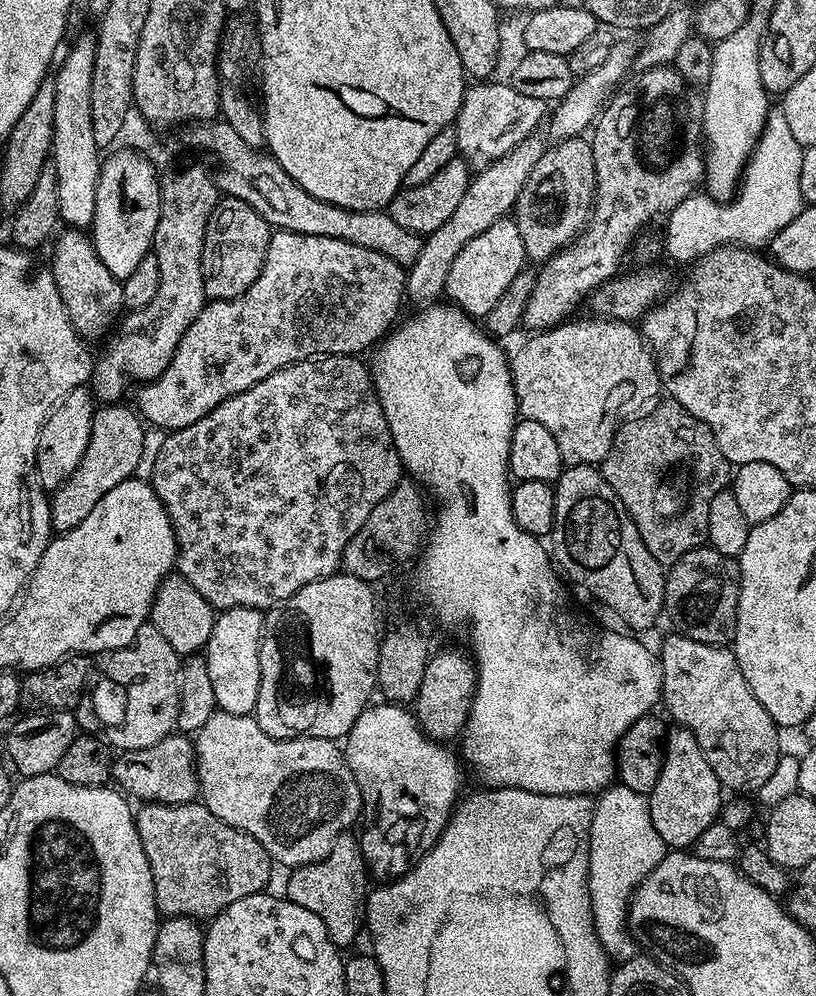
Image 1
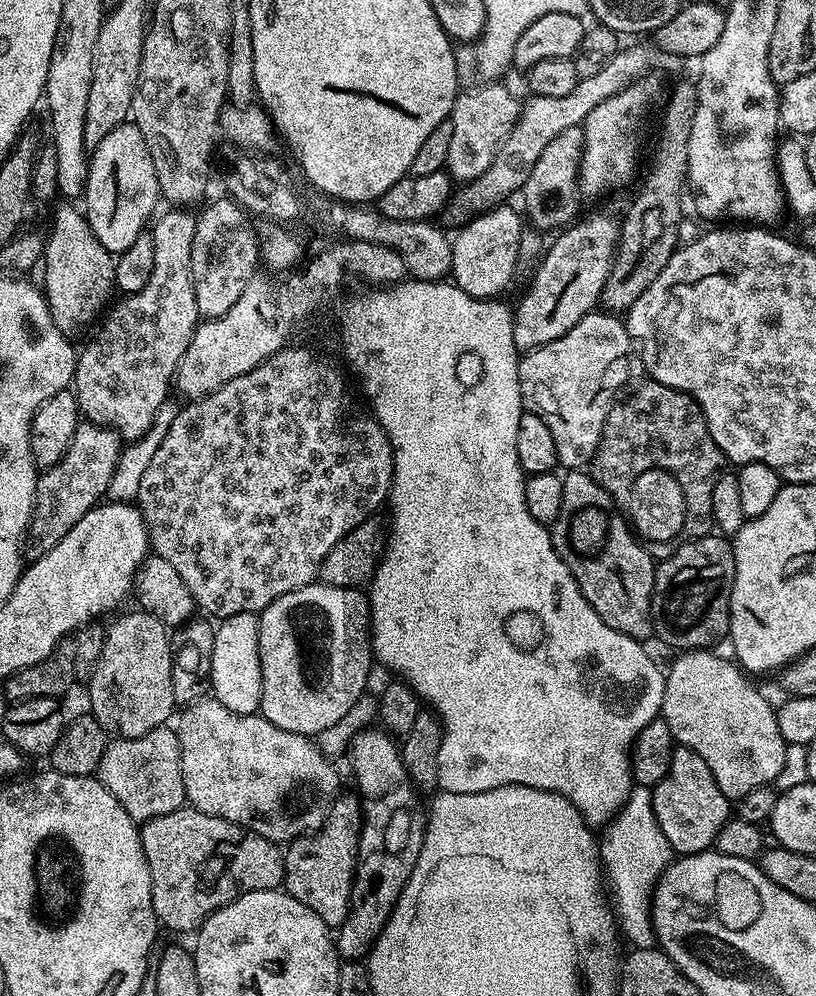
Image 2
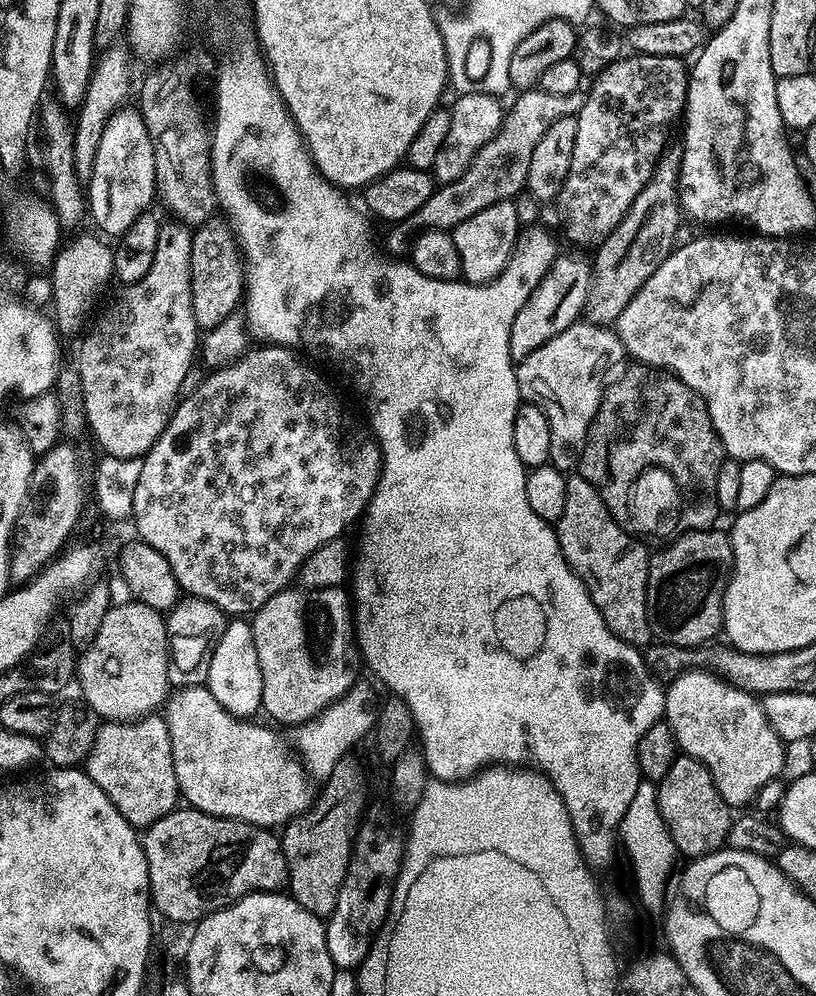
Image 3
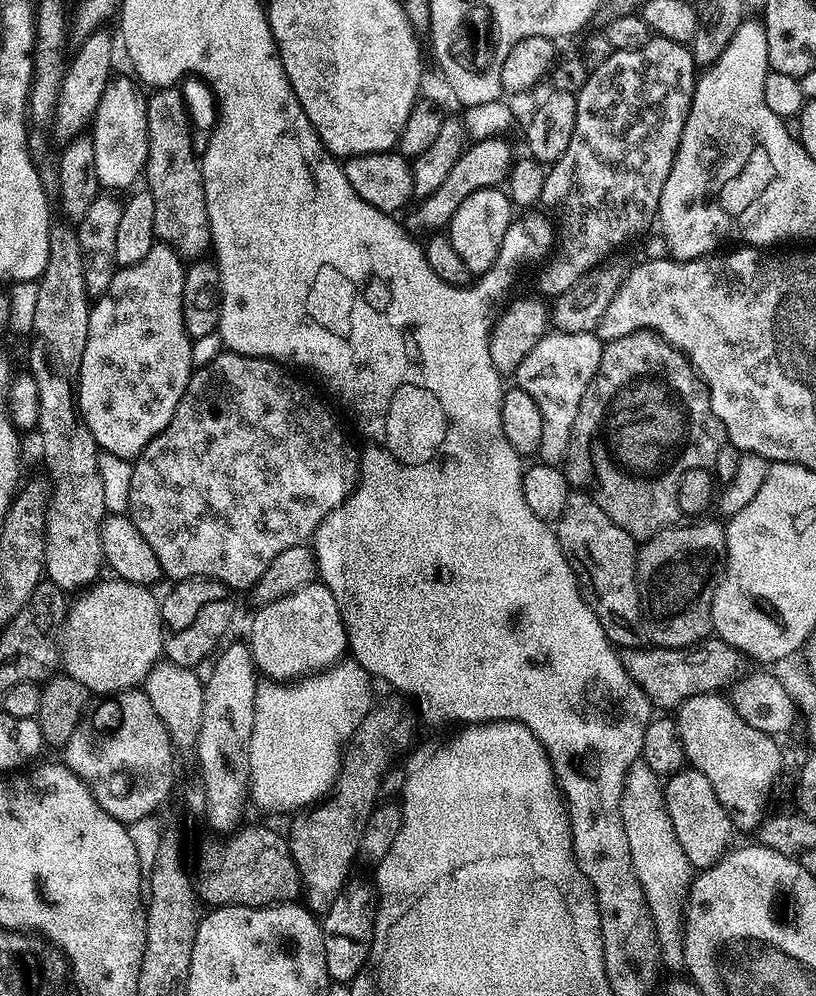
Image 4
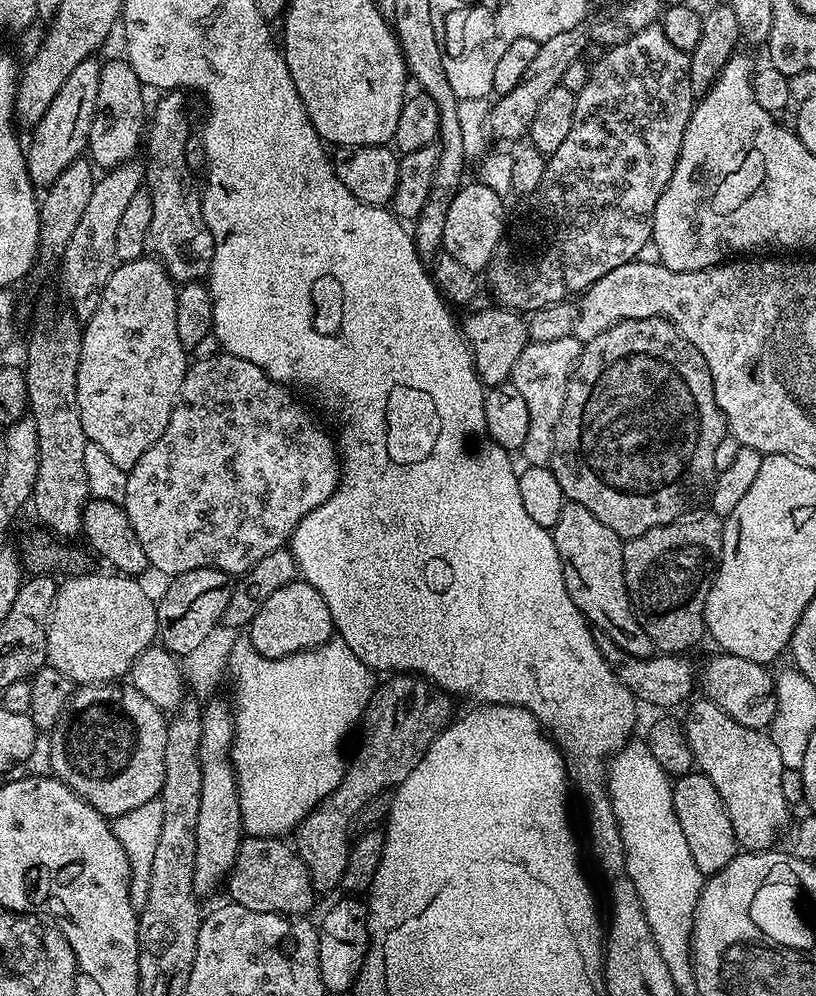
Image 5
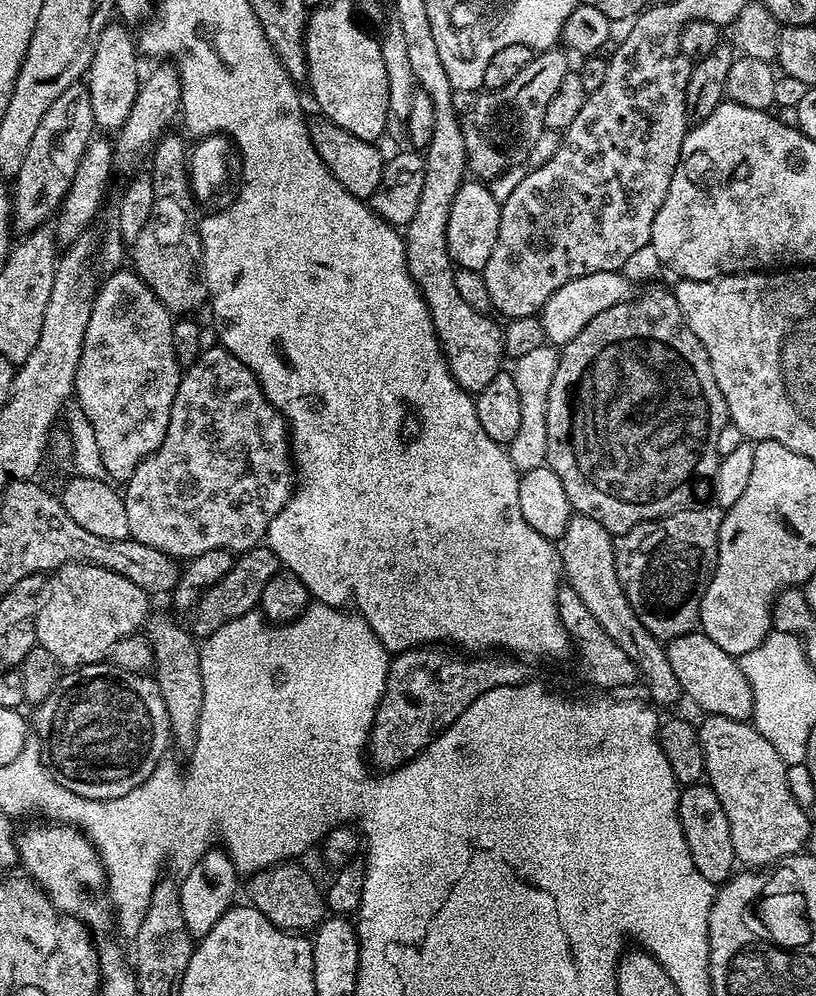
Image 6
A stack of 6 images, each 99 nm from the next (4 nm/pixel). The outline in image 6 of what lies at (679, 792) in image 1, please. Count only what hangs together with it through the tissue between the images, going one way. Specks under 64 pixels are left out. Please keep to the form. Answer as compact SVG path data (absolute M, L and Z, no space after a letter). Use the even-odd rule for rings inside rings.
M707 782L687 785L680 793L678 818L690 858L694 858L694 866L698 866L698 874L702 874L702 878L711 884L727 884L737 871L738 861L734 854L734 842L730 838L726 810L722 810L722 802L718 802L718 794L714 794L712 785Z

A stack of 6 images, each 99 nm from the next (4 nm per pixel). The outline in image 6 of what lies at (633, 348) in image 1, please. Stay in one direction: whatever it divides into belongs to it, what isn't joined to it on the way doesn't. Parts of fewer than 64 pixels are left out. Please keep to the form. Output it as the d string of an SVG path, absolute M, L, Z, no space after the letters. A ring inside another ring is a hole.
M545 342L537 348L528 346L510 368L514 378L514 387L518 390L518 398L522 398L522 423L518 426L518 434L506 446L512 465L517 472L523 474L546 464L546 400L550 398L550 382L554 382L554 370L558 370L560 353L553 345Z

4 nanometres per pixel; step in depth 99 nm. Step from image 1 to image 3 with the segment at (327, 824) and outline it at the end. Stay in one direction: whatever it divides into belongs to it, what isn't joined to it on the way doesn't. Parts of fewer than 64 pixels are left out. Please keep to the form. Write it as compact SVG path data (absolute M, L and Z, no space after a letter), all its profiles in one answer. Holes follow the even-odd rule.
M191 684L189 688L177 687L167 697L162 715L170 734L174 778L180 788L180 796L188 799L185 800L187 807L219 816L222 820L241 820L269 830L287 824L312 807L314 792L308 789L310 778L293 757L292 761L284 753L279 734L260 724L252 724L256 722L251 719L229 714L204 684Z

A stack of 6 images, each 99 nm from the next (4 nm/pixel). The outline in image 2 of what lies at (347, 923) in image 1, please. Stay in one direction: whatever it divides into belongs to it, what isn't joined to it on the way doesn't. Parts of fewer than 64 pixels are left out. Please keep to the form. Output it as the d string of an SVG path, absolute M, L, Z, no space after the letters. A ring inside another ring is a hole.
M341 794L330 806L327 818L320 831L315 834L299 836L287 845L284 852L284 882L283 891L290 893L302 906L310 906L322 922L326 922L329 929L339 929L342 921L348 917L348 910L352 903L352 881L356 874L356 855L360 845L360 825L362 823L362 801L359 795Z

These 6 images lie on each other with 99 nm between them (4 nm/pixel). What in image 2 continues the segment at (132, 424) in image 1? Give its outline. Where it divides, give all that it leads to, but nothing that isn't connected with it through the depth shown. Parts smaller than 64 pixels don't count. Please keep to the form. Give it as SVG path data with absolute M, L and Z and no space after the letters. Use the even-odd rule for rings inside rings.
M81 422L74 430L74 438L62 457L53 468L45 468L36 478L36 501L32 507L32 520L26 533L26 556L29 561L37 560L46 550L54 547L62 537L82 518L105 499L108 487L112 484L112 475L120 464L122 441L113 428L101 424Z

